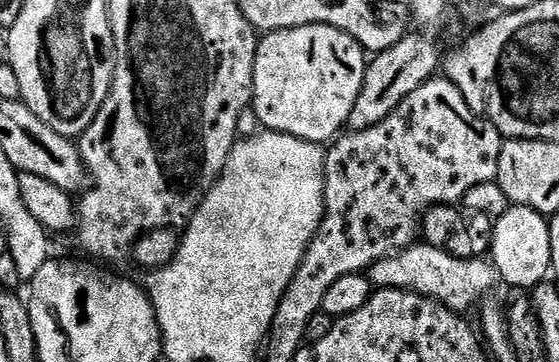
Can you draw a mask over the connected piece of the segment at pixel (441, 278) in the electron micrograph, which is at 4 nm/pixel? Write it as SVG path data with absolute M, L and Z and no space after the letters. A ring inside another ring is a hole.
M425 241L415 242L405 251L375 263L369 268L368 278L375 288L395 287L401 291L414 291L459 313L470 313L466 311L474 306L475 310L496 284L493 262L482 257L461 259L448 254L441 247L430 247Z

